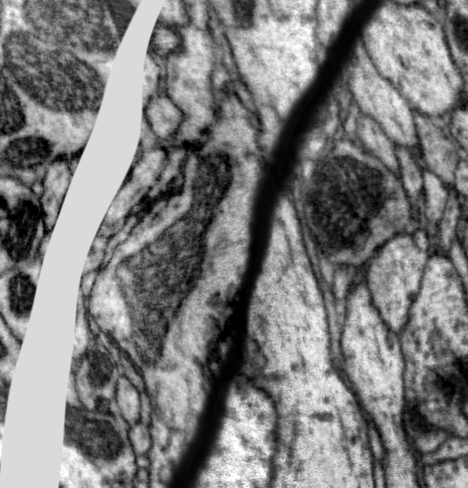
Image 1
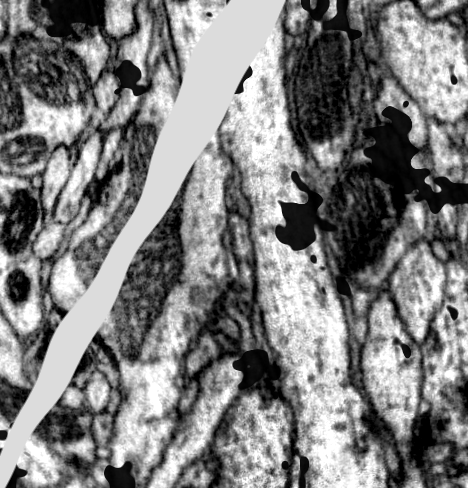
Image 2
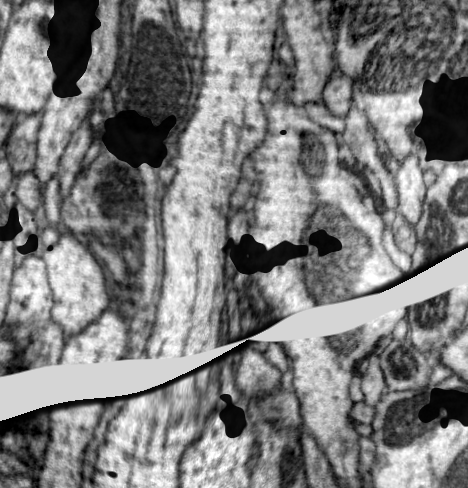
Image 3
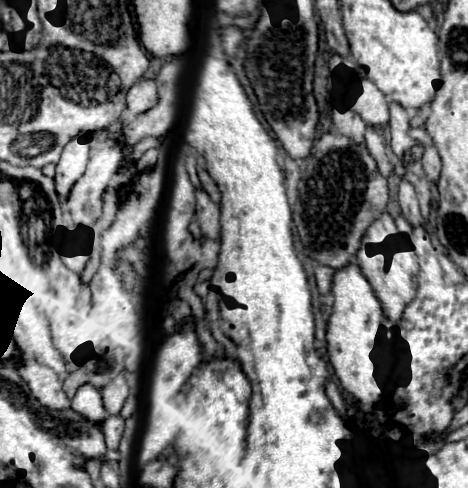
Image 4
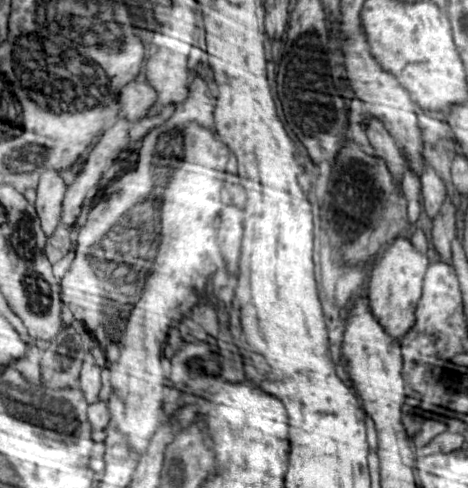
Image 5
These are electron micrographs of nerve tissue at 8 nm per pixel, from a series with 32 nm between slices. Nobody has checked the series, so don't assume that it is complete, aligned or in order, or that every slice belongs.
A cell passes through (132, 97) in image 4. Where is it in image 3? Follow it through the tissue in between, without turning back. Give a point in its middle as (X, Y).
(336, 95)

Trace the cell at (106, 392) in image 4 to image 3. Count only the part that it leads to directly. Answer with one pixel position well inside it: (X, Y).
(372, 384)

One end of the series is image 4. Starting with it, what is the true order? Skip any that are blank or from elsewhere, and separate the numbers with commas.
4, 2, 1, 5, 3

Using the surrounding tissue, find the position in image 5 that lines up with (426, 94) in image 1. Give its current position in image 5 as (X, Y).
(426, 85)

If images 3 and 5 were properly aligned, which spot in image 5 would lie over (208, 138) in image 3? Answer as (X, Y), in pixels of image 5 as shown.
(265, 141)

